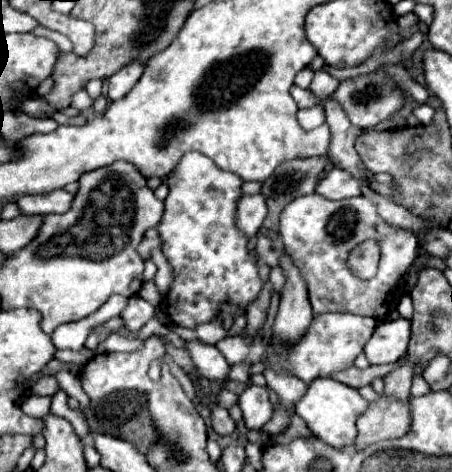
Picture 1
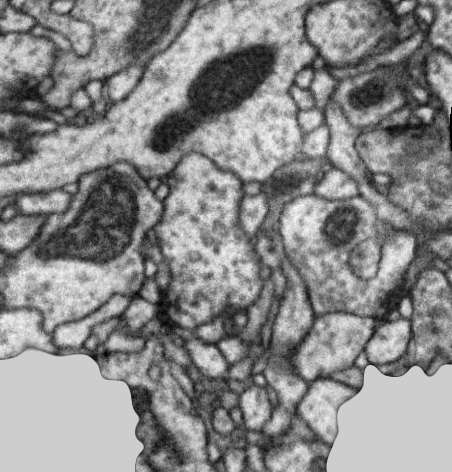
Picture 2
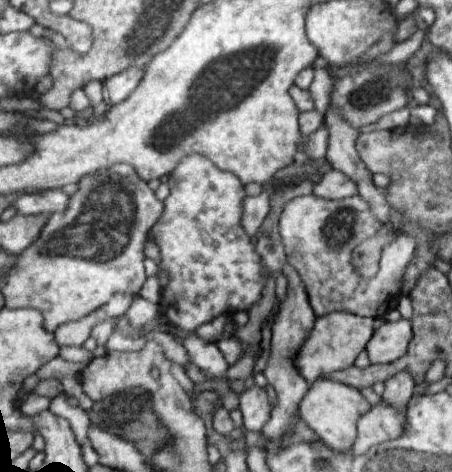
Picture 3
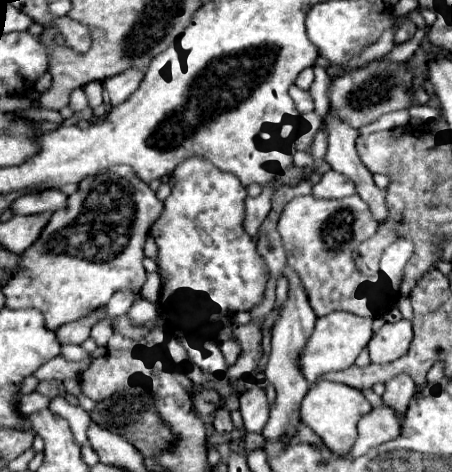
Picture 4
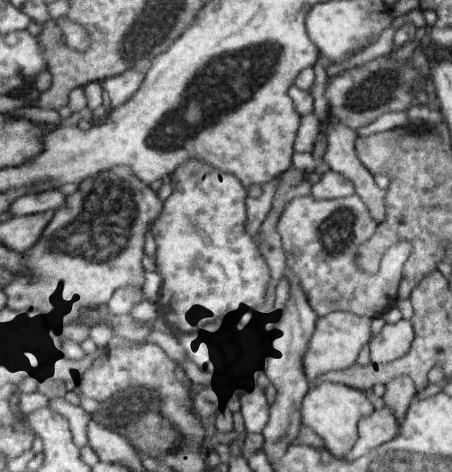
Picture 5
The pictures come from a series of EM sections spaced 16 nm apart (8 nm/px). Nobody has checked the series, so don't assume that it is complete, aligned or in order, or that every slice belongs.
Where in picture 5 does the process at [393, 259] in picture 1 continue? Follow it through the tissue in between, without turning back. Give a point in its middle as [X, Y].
[320, 237]

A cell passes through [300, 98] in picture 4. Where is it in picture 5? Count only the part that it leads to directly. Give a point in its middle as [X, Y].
[304, 103]

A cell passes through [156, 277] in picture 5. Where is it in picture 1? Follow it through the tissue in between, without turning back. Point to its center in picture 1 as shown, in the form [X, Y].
[149, 293]

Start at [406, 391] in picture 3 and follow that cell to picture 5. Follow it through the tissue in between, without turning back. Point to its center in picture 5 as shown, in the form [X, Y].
[399, 393]

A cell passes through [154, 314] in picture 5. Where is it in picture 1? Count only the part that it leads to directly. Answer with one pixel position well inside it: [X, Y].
[139, 312]

